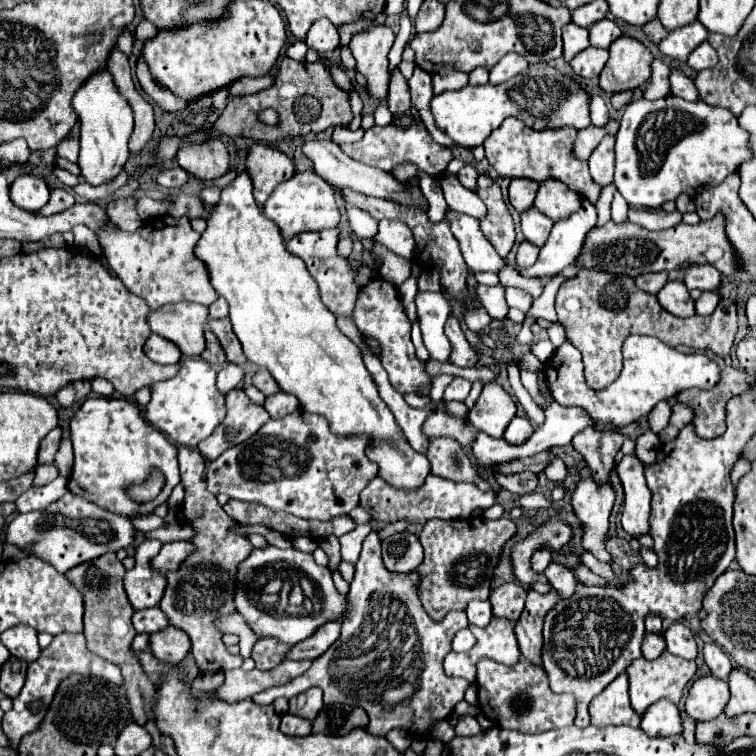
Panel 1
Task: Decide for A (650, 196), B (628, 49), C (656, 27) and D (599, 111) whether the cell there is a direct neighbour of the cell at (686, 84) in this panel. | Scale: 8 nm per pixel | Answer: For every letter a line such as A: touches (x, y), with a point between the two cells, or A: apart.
A: touches (683, 98)
B: apart
C: apart
D: apart

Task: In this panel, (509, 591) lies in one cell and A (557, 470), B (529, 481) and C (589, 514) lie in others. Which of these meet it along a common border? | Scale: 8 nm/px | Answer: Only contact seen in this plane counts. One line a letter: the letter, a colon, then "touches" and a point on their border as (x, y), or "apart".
A: apart
B: apart
C: apart

